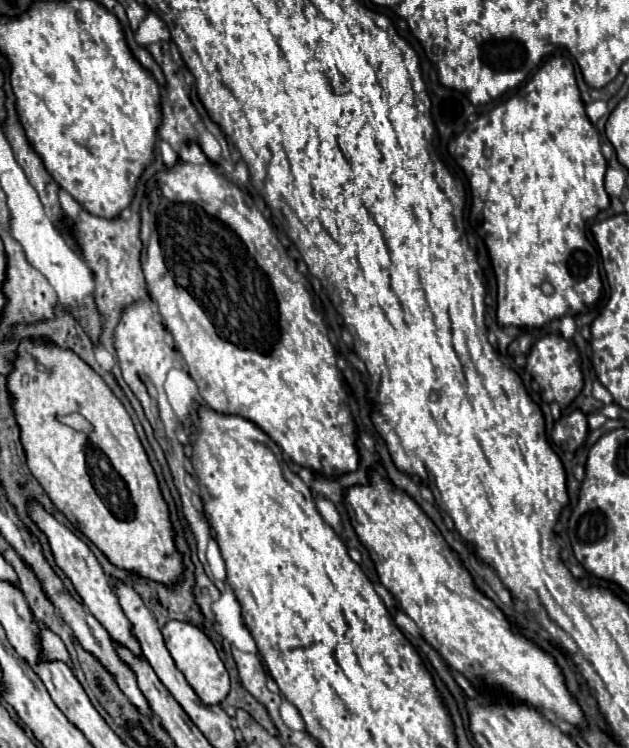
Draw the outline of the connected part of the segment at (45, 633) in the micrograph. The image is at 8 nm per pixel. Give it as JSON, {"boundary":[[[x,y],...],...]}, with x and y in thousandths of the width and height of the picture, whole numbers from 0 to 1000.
{"boundary":[[[64,836],[64,852],[67,852],[67,865],[70,865],[70,878],[73,881],[102,881],[102,886],[111,889],[108,870],[92,849],[86,849],[79,841]]]}

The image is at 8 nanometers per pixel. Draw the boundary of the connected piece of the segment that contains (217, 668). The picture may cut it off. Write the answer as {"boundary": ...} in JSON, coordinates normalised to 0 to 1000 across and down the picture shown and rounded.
{"boundary":[[[267,830],[258,838],[258,849],[280,892],[289,897],[289,902],[296,905],[299,916],[312,924],[318,937],[328,943],[350,943],[366,924],[366,905],[331,849],[321,846],[315,838],[308,838],[305,833],[289,833],[289,830]]]}

